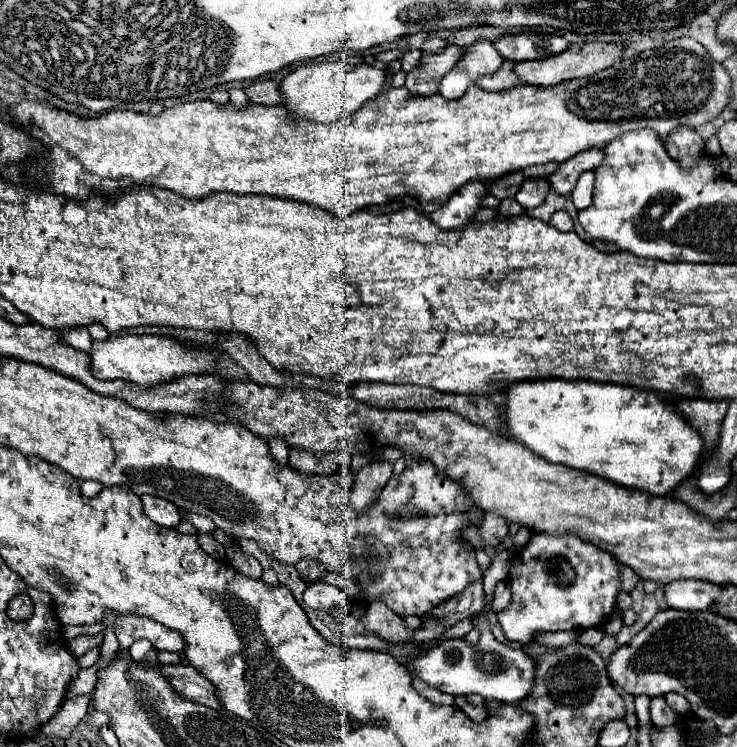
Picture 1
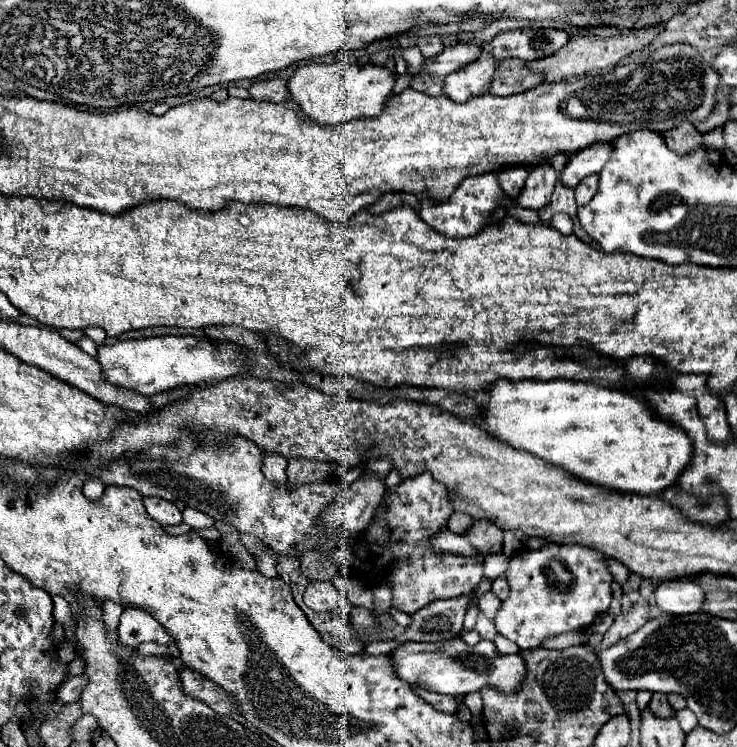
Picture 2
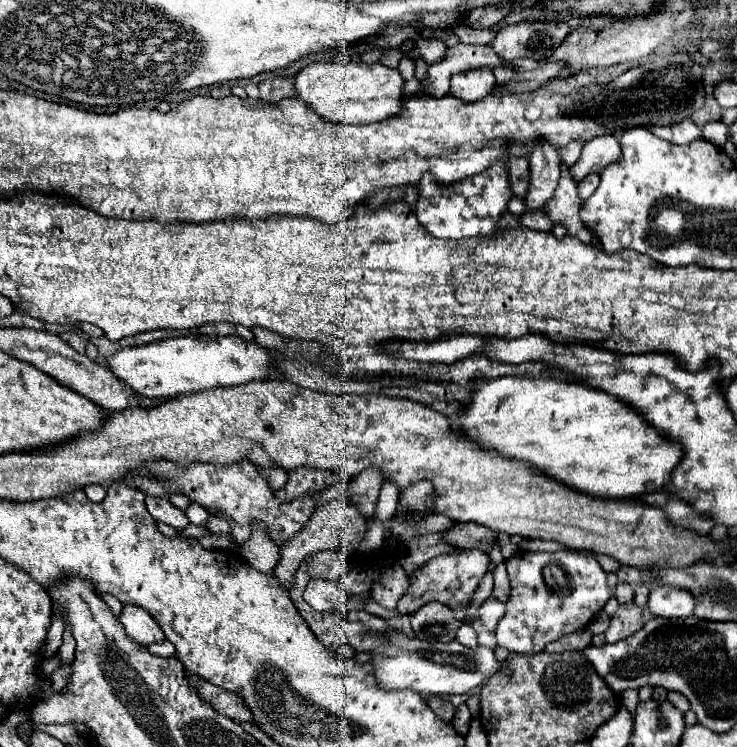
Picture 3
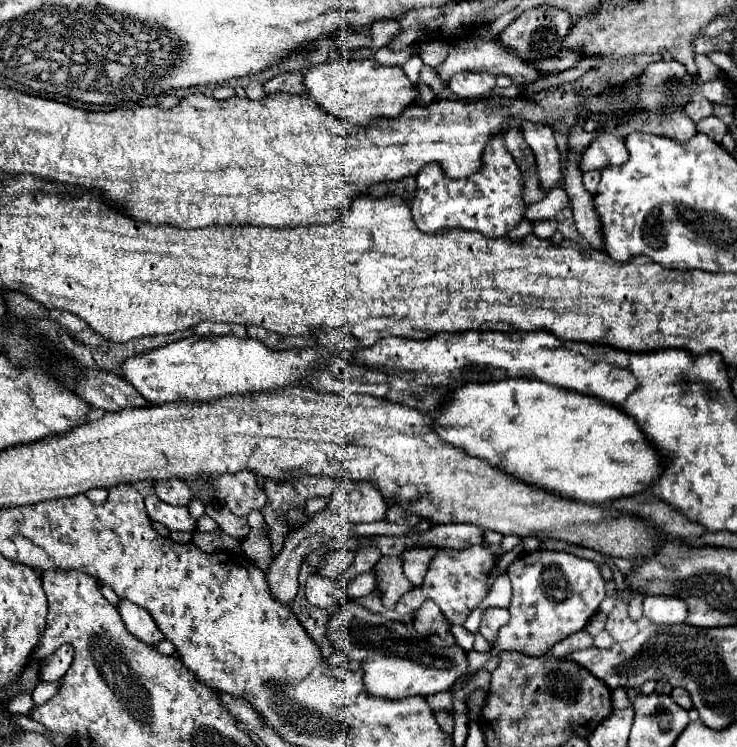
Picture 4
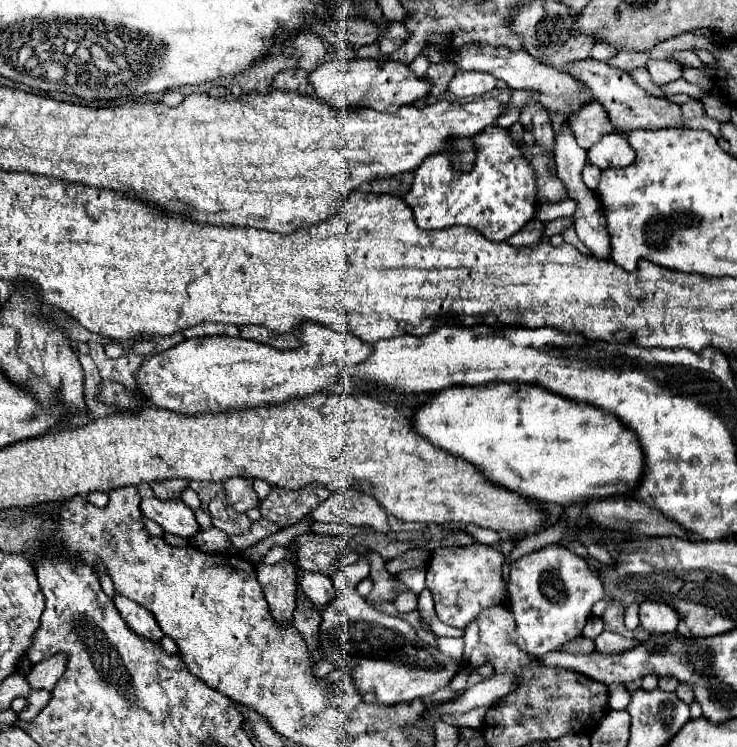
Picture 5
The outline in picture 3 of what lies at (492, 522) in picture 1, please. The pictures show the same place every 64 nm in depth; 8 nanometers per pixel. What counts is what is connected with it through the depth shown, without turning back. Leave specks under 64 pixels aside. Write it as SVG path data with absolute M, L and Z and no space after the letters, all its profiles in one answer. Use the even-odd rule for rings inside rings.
M466 522L466 524L454 524L452 528L444 530L442 534L444 534L444 540L454 548L460 548L460 550L466 550L466 548L484 550L490 556L494 566L504 562L502 554L500 554L500 548L496 544L496 534L490 528Z

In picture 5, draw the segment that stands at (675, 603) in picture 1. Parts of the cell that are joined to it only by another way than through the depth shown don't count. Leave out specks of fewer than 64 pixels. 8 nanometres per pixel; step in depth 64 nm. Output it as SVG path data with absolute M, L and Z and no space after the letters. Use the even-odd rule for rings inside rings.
M646 600L640 604L640 626L650 634L670 634L678 626L678 616L668 608L668 604Z

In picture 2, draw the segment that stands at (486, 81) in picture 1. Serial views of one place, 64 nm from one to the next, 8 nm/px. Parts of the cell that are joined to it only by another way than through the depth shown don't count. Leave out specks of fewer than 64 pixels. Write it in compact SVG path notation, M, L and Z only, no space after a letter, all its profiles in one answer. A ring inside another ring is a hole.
M510 58L510 60L502 60L490 92L492 94L516 94L516 92L524 92L530 90L532 86L544 84L544 76L542 72L532 72L528 70L528 62L520 60L520 58Z

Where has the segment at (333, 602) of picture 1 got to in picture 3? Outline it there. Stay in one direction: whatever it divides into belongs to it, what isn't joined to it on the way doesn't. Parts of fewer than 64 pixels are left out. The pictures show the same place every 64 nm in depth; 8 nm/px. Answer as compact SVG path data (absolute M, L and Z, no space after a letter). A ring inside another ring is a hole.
M310 580L304 590L304 600L318 612L338 610L347 612L346 603L349 596L338 582L330 580Z

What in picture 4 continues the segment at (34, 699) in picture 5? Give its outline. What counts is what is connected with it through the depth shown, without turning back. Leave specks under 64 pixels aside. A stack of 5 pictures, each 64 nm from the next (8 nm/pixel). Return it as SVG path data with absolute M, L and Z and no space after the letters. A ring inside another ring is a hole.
M40 682L34 692L32 692L32 700L34 700L34 706L42 706L46 704L58 690L58 684L52 684L52 682Z

